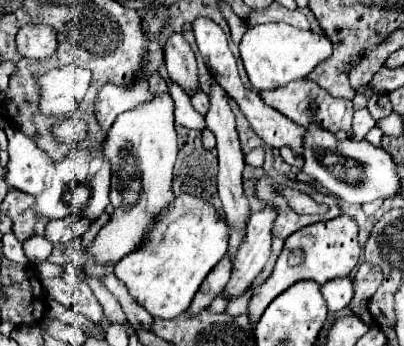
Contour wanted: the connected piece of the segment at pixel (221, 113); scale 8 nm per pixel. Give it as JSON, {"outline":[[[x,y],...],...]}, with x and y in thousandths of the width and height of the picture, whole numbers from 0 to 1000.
{"outline":[[[525,223],[525,269],[520,269],[520,321],[510,332],[510,355],[515,373],[535,390],[535,442],[540,442],[540,512],[535,512],[535,535],[540,535],[540,564],[559,616],[559,633],[569,650],[579,650],[589,668],[609,662],[609,639],[619,627],[619,604],[614,604],[614,575],[604,569],[604,546],[599,546],[599,488],[604,488],[604,448],[594,431],[594,408],[589,408],[589,384],[584,384],[584,355],[579,355],[579,327],[564,303],[564,275],[559,263],[535,240],[535,228]]]}

